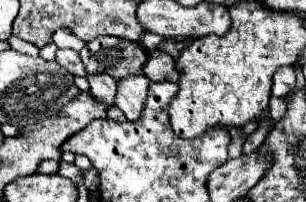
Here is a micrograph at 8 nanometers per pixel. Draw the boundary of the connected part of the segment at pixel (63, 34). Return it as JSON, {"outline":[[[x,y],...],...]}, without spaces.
{"outline":[[[57,29],[57,31],[53,33],[53,43],[55,43],[59,49],[71,47],[71,49],[75,49],[75,51],[81,51],[81,49],[85,47],[85,43],[83,43],[79,37],[75,37],[69,29]]]}

